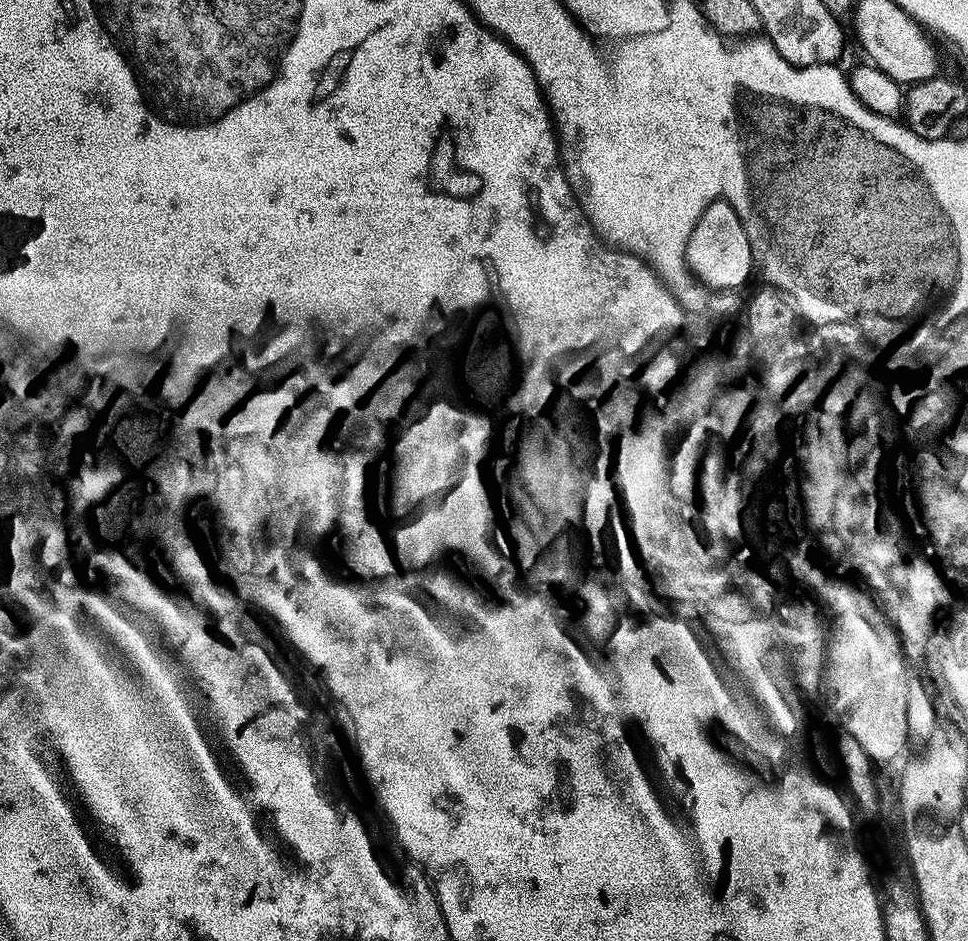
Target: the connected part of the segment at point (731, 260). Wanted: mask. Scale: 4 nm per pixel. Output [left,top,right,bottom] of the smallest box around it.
[687,200,756,292]

